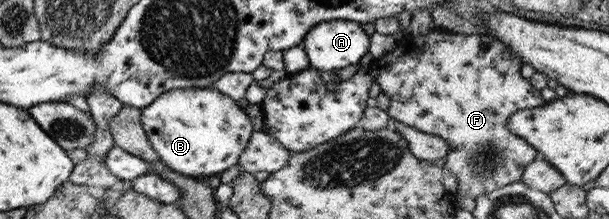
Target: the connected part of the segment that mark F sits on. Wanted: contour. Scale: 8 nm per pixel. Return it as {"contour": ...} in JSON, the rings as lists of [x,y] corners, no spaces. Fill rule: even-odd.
{"contour":[[[431,30],[427,34],[420,36],[419,43],[410,38],[401,39],[399,44],[395,46],[389,53],[382,55],[376,59],[378,66],[382,68],[381,73],[374,76],[373,82],[380,87],[380,92],[384,93],[384,96],[388,98],[388,108],[386,114],[390,120],[401,122],[403,125],[411,126],[416,130],[422,131],[426,134],[432,134],[445,140],[445,143],[449,146],[449,153],[445,156],[445,163],[441,166],[442,172],[445,177],[450,174],[454,174],[457,182],[457,192],[462,196],[469,196],[470,198],[476,198],[481,194],[486,194],[491,190],[502,188],[507,184],[518,182],[522,176],[524,169],[530,161],[538,157],[537,150],[534,150],[530,144],[528,144],[523,138],[518,135],[512,134],[507,127],[509,116],[514,114],[517,110],[531,109],[537,106],[542,106],[546,101],[540,97],[539,90],[533,88],[528,80],[524,80],[520,75],[521,62],[518,55],[512,52],[509,48],[506,48],[500,41],[497,41],[490,35],[466,35],[463,33],[452,33],[444,30]]]}

